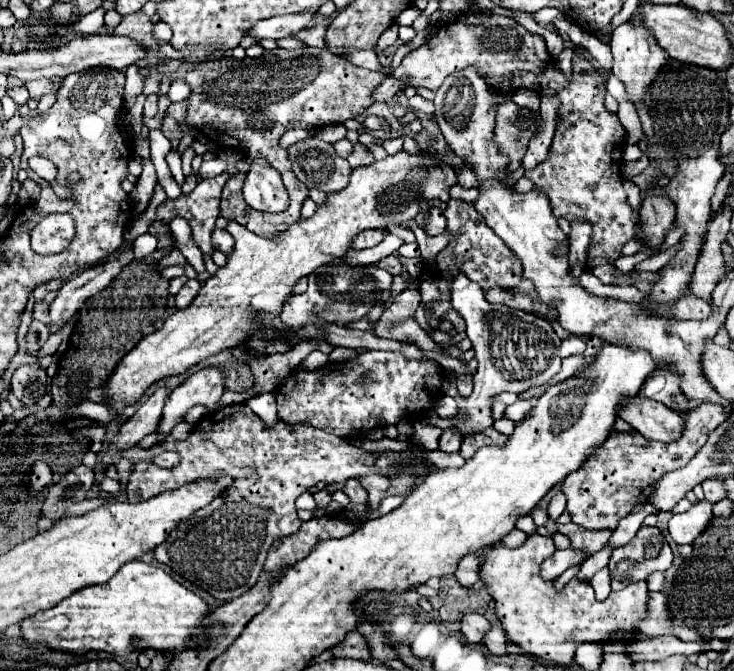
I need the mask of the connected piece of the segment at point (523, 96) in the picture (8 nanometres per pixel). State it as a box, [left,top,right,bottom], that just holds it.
[513,89,539,111]

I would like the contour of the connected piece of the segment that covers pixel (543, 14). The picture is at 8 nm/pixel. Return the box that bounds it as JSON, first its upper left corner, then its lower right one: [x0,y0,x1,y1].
[533,7,562,33]

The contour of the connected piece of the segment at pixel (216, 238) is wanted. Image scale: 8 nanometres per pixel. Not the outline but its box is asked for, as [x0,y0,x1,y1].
[211,229,233,253]

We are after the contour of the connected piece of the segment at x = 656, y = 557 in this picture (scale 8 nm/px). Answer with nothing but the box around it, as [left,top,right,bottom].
[609,527,673,591]

